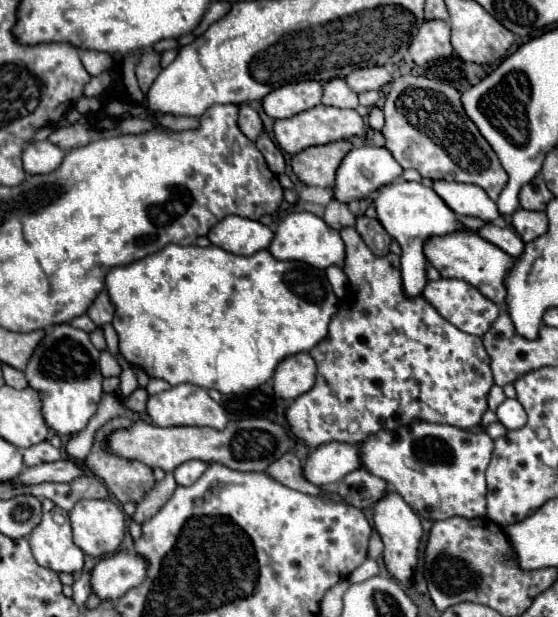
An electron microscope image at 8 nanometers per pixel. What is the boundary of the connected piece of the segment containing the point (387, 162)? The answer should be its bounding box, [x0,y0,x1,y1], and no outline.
[334,146,402,204]

